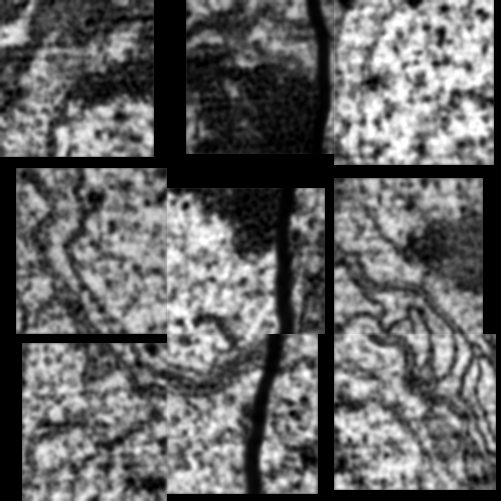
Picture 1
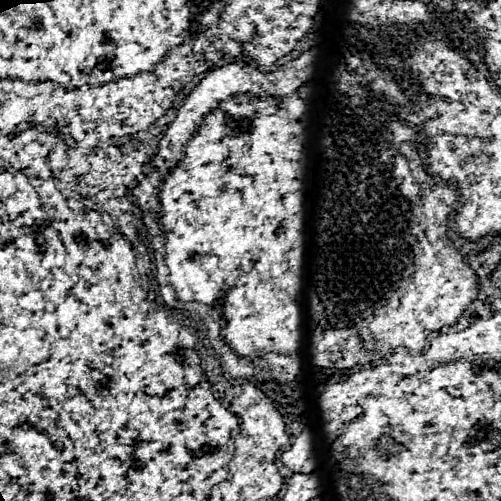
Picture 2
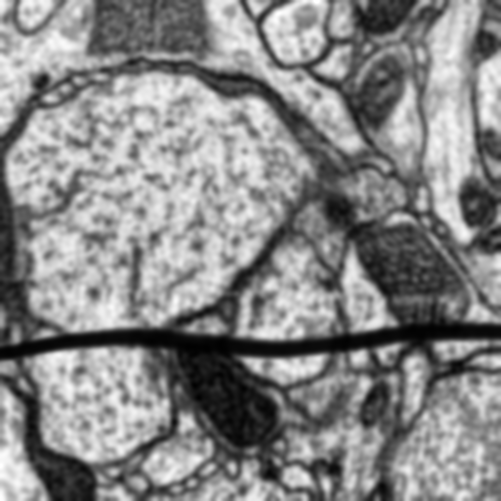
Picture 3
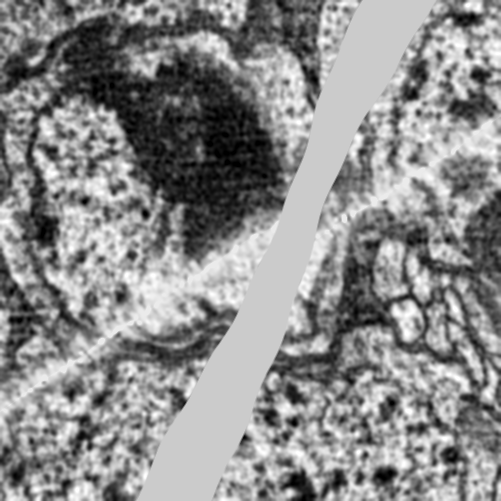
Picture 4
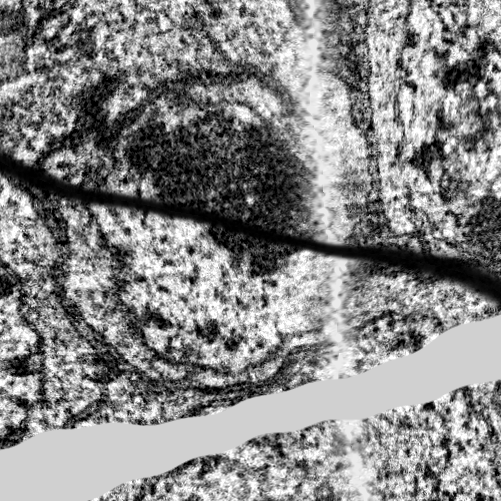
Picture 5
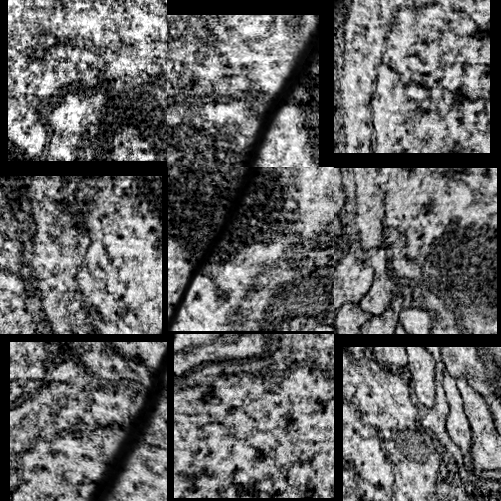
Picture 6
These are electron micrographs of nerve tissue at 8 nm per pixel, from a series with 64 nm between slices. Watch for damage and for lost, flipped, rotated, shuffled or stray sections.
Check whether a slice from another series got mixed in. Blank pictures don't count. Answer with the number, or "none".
3

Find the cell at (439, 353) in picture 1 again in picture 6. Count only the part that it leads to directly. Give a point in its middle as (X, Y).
(421, 364)

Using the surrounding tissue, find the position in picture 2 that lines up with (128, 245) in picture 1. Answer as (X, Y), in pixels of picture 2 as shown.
(267, 144)

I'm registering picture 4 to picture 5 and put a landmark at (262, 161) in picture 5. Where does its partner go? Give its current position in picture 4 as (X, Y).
(212, 115)

